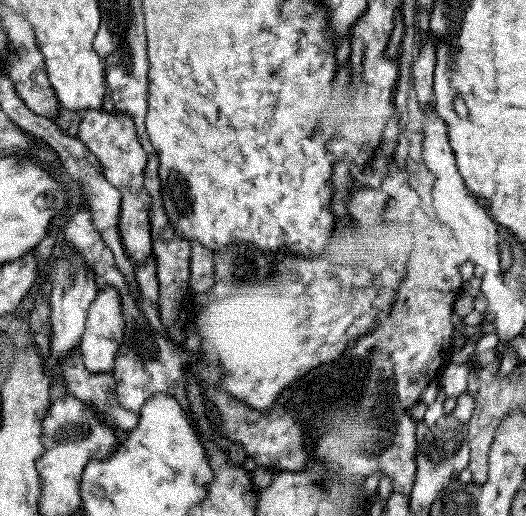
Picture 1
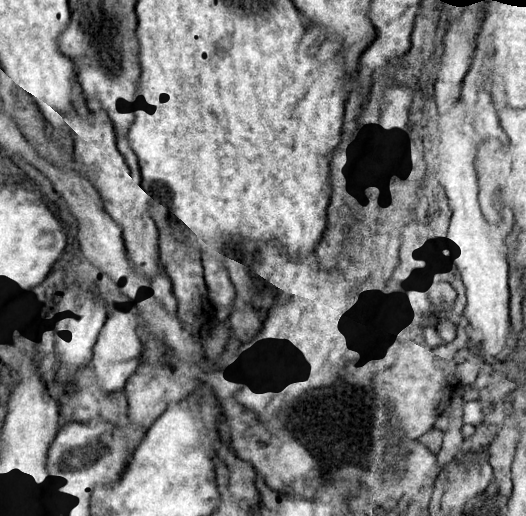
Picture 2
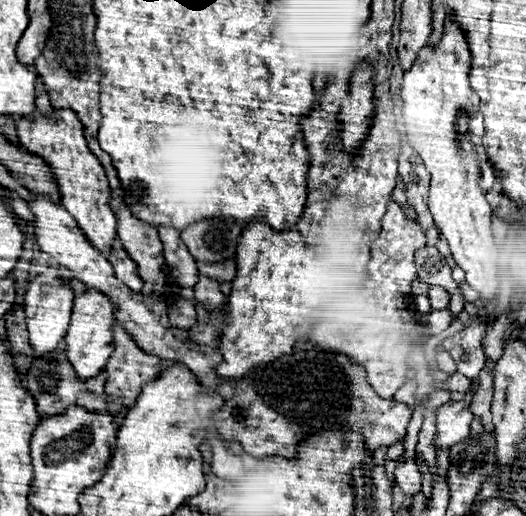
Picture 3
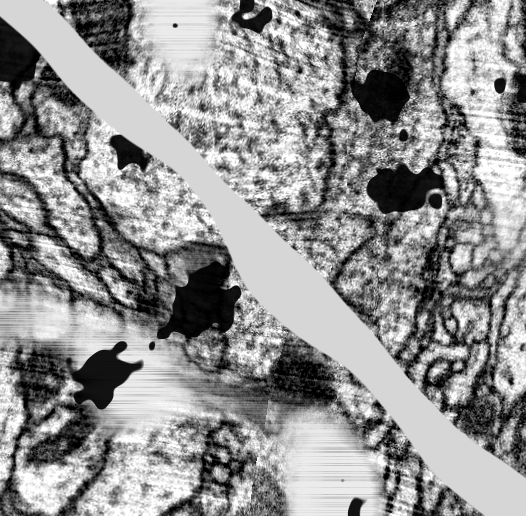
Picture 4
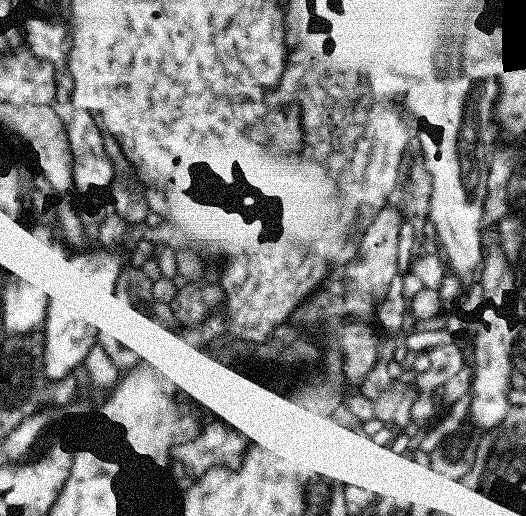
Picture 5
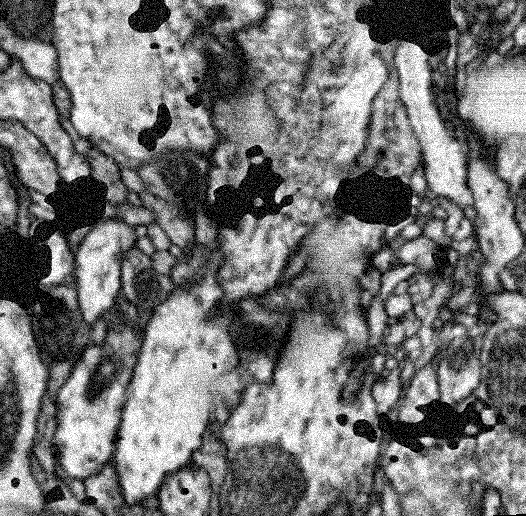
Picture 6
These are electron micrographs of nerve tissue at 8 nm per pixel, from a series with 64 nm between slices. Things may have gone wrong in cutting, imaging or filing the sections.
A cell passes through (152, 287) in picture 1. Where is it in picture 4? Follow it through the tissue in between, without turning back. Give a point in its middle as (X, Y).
(123, 291)

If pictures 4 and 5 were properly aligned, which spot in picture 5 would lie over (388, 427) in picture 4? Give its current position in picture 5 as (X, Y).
(392, 430)

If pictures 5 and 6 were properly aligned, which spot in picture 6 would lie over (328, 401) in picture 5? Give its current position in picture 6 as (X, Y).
(336, 353)

